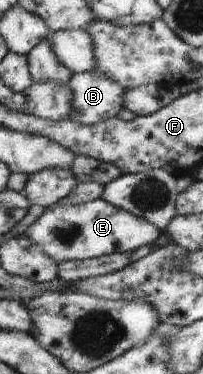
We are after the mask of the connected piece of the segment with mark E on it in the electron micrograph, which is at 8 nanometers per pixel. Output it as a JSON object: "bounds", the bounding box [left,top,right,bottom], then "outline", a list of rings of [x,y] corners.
{"bounds":[21,199,161,263],"outline":[[[96,199],[95,201],[79,205],[50,205],[44,209],[43,214],[40,215],[36,222],[21,235],[28,238],[46,256],[59,263],[84,260],[110,253],[131,253],[139,246],[152,244],[161,233],[155,226],[152,226],[152,224],[144,219],[138,218],[128,211],[120,210],[114,205],[104,202],[102,199]]]}

